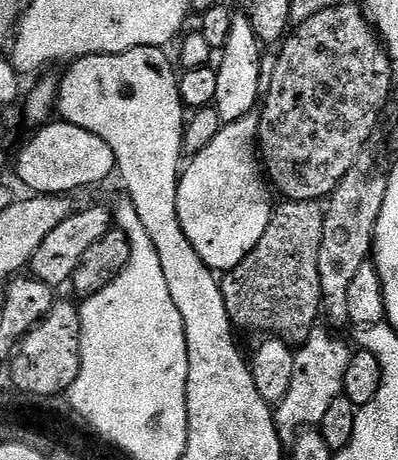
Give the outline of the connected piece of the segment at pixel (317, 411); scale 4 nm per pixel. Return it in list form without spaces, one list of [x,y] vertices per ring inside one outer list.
[[[318,326],[293,355],[288,392],[285,393],[284,400],[275,405],[273,411],[274,426],[279,437],[284,440],[295,437],[304,429],[316,428],[322,424],[328,408],[342,394],[343,374],[350,363],[351,351],[322,329],[322,326]]]

